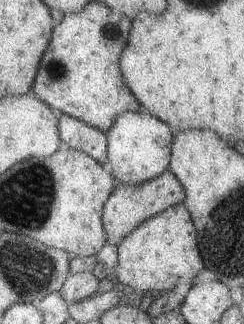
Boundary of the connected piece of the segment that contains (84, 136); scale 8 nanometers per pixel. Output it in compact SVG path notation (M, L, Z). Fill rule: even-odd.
M59 113L58 134L68 147L89 155L101 165L106 162L106 133L83 123L80 119Z

